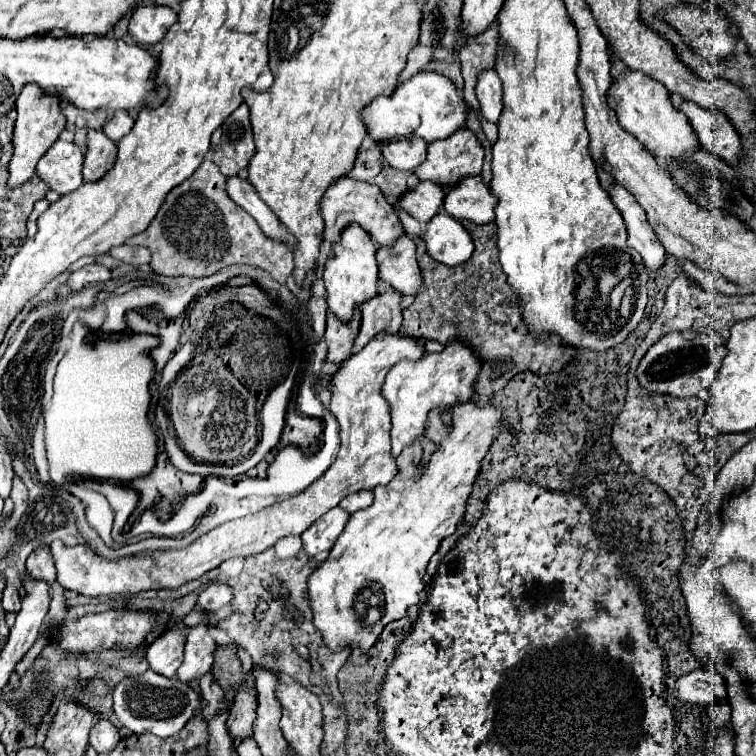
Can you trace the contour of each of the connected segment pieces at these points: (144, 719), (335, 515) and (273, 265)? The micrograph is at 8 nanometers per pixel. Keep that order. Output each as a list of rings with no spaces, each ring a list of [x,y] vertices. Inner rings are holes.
[[[150,669],[144,675],[122,679],[114,687],[112,695],[114,695],[114,713],[126,729],[130,729],[136,735],[154,733],[156,737],[162,739],[172,737],[180,729],[184,729],[184,725],[196,715],[196,709],[202,703],[200,693],[196,693],[188,683],[182,683],[174,677],[172,679],[162,677]]]
[[[342,507],[330,509],[328,513],[324,513],[324,517],[320,517],[320,521],[314,521],[300,537],[302,537],[302,551],[308,557],[318,555],[320,551],[328,551],[332,547],[332,543],[336,541],[336,537],[342,533],[346,521],[348,521],[348,511],[344,511]]]
[[[206,159],[190,179],[168,193],[168,199],[164,199],[164,205],[148,229],[126,243],[150,249],[150,267],[160,275],[208,277],[234,263],[244,263],[272,273],[272,277],[284,285],[294,269],[290,249],[280,241],[264,237],[256,221],[226,195],[224,183],[226,177],[216,169],[216,163]]]

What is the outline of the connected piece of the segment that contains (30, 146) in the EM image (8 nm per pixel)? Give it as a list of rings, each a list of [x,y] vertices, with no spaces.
[[[26,85],[16,101],[16,111],[18,111],[18,119],[16,119],[16,127],[14,127],[14,157],[10,161],[8,167],[8,187],[20,187],[22,183],[26,183],[36,169],[38,159],[54,145],[54,141],[58,139],[58,135],[62,133],[64,125],[66,125],[66,117],[60,111],[60,99],[54,95],[46,95],[38,85]]]

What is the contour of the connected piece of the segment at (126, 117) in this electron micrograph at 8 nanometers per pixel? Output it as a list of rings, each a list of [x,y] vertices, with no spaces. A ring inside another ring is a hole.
[[[120,111],[120,113],[114,113],[114,115],[106,121],[106,125],[104,125],[102,131],[104,131],[112,141],[120,141],[120,137],[124,137],[124,135],[132,129],[132,125],[134,125],[134,117],[132,117],[130,113]]]

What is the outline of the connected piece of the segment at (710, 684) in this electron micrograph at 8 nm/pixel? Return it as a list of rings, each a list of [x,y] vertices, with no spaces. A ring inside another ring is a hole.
[[[698,667],[696,671],[680,677],[676,681],[676,697],[680,701],[690,701],[698,705],[712,705],[726,699],[724,679],[708,667]]]

